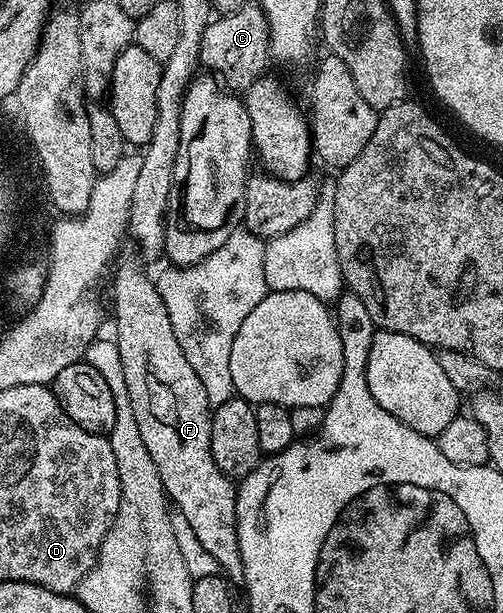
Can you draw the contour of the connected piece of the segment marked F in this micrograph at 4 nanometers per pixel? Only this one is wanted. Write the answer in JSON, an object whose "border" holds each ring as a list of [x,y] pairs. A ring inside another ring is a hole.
{"border":[[[134,264],[120,265],[114,276],[114,316],[113,335],[119,346],[136,426],[144,446],[148,446],[148,454],[152,454],[152,462],[156,462],[162,489],[166,491],[169,503],[188,518],[188,526],[192,526],[204,550],[216,558],[221,575],[231,585],[241,585],[244,562],[240,558],[236,522],[236,484],[216,466],[216,458],[212,458],[212,405],[208,402],[204,382],[196,378],[196,370],[192,370],[188,358],[184,358],[184,350],[180,350],[180,342],[176,342],[176,330],[172,330],[172,318],[168,318],[168,306],[164,306],[164,298],[160,298],[157,283],[149,280]]]}

